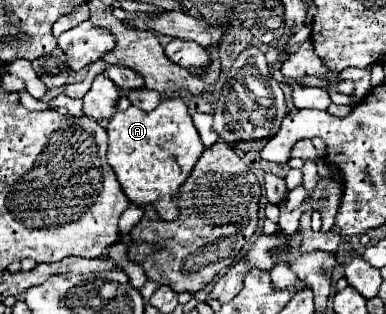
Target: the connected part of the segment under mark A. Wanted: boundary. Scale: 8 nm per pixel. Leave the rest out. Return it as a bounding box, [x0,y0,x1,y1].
[106,97,204,219]

